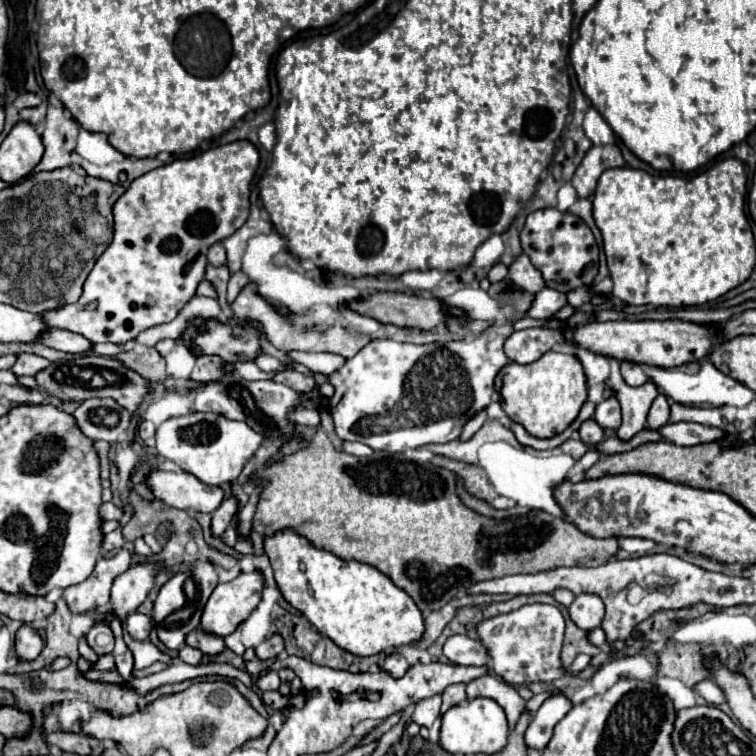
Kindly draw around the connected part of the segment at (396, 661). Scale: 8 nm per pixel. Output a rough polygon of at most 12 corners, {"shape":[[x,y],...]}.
{"shape":[[403,655],[385,657],[383,669],[393,677],[403,677],[409,663]]}

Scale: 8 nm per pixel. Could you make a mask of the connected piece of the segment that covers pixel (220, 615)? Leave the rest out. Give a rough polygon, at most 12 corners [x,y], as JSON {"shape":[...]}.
{"shape":[[241,571],[213,589],[201,629],[233,633],[259,605],[263,573]]}

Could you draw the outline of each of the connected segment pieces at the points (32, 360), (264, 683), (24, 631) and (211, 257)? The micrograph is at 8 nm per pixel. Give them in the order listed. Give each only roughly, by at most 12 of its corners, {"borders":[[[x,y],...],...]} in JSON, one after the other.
{"borders":[[[33,353],[17,355],[15,375],[35,375],[49,361]],[[267,671],[255,683],[261,691],[279,689],[277,671]],[[23,623],[15,637],[19,659],[33,661],[43,641],[31,625]],[[213,243],[207,261],[215,267],[225,265],[223,243]]]}

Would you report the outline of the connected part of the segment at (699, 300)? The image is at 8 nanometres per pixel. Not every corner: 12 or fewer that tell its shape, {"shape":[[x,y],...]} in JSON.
{"shape":[[739,159],[607,169],[613,297],[695,307],[745,283]]}

